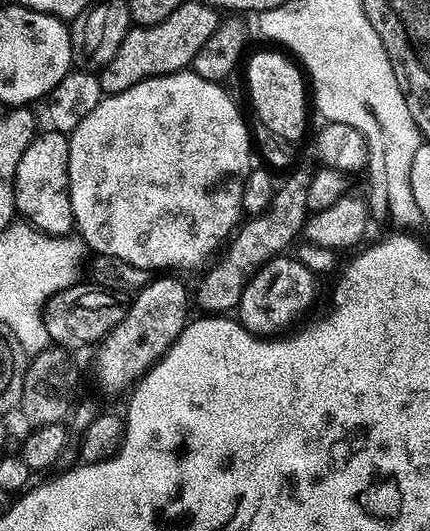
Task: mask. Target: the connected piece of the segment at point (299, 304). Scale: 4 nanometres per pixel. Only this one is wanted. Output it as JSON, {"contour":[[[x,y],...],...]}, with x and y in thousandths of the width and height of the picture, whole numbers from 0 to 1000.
{"contour":[[[667,478],[642,482],[614,505],[598,508],[565,542],[551,601],[595,633],[630,637],[667,621],[656,618],[672,616],[693,595],[709,593],[733,565],[735,514],[721,512],[693,486],[677,484],[674,490],[672,484]]]}

